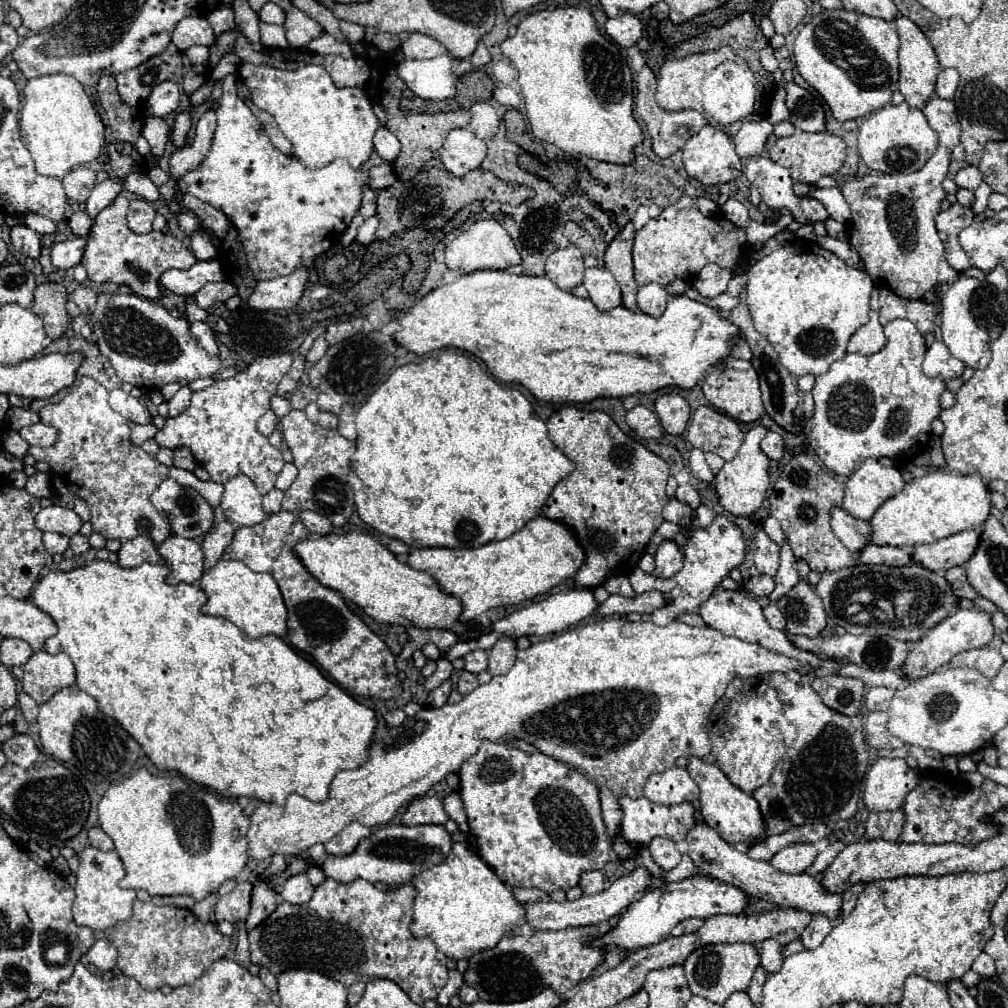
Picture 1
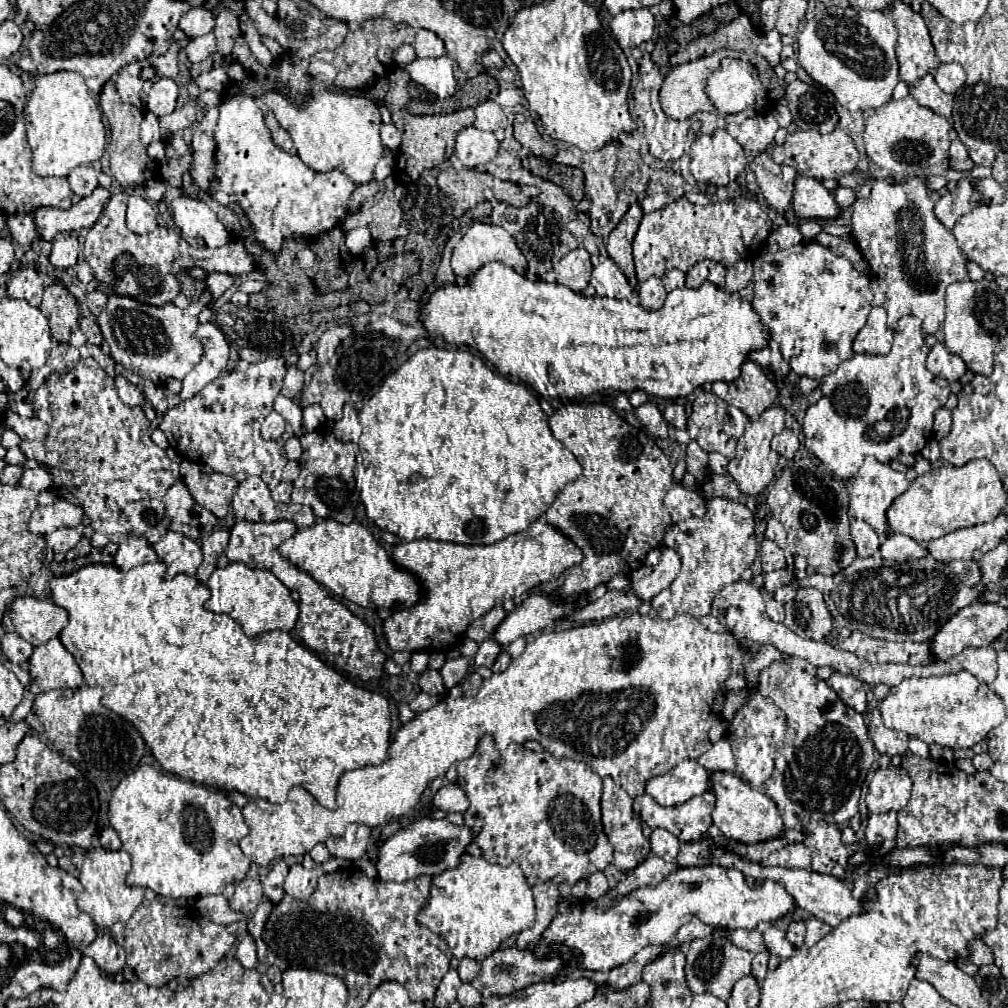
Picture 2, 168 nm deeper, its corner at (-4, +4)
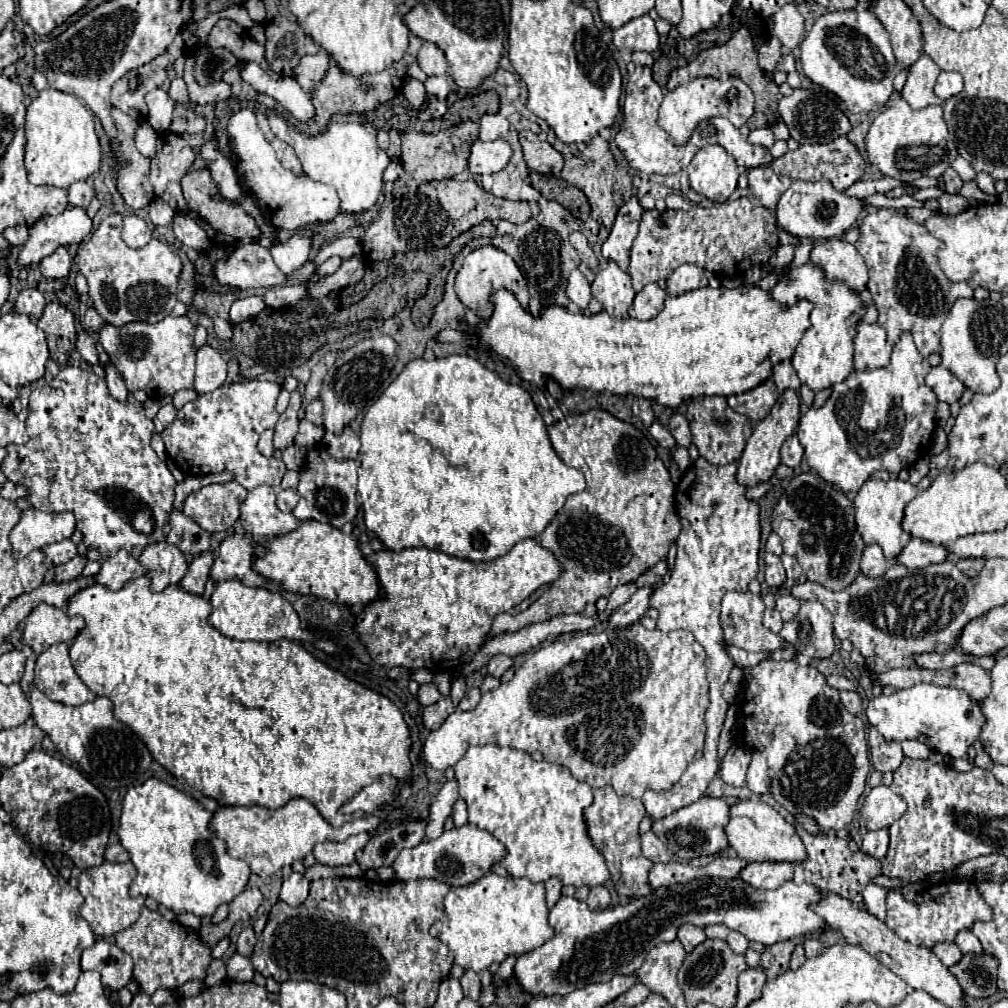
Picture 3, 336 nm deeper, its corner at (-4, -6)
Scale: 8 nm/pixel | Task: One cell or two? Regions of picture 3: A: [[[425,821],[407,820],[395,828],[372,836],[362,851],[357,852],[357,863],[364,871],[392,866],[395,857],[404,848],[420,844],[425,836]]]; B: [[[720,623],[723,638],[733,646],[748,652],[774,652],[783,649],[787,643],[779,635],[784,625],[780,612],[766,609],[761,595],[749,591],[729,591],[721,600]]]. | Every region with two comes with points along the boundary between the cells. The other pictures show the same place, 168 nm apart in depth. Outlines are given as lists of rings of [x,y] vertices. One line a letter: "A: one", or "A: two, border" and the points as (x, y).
A: one
B: two, border (765, 608), (762, 623), (765, 627), (778, 634)

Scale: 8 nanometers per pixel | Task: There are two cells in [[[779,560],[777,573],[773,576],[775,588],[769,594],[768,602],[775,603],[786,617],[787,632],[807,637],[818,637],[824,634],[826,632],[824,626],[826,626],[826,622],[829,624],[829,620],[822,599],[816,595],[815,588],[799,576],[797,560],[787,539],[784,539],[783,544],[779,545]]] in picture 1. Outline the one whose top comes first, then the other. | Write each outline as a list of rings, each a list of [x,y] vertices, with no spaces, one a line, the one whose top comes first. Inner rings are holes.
[[[784,539],[783,544],[779,545],[779,560],[777,573],[773,576],[775,588],[768,597],[768,602],[775,604],[781,596],[789,593],[789,590],[801,580],[797,560],[787,539]]]
[[[798,581],[776,605],[786,617],[787,632],[807,637],[818,637],[826,632],[824,626],[829,620],[822,599],[808,581]]]

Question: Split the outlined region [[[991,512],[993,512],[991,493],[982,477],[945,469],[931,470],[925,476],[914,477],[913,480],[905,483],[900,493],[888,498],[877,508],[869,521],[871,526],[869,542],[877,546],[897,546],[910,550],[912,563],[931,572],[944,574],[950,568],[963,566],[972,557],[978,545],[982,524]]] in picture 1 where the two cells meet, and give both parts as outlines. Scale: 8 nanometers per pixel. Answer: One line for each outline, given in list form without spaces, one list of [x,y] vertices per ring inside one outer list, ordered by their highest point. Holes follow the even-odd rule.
[[[931,470],[921,478],[905,483],[900,493],[888,498],[870,519],[869,542],[877,546],[897,546],[907,550],[921,544],[931,544],[964,530],[982,530],[986,518],[993,512],[987,483],[976,474]]]
[[[964,530],[931,544],[921,544],[910,550],[912,563],[944,574],[950,568],[963,566],[976,551],[978,540],[978,531]]]

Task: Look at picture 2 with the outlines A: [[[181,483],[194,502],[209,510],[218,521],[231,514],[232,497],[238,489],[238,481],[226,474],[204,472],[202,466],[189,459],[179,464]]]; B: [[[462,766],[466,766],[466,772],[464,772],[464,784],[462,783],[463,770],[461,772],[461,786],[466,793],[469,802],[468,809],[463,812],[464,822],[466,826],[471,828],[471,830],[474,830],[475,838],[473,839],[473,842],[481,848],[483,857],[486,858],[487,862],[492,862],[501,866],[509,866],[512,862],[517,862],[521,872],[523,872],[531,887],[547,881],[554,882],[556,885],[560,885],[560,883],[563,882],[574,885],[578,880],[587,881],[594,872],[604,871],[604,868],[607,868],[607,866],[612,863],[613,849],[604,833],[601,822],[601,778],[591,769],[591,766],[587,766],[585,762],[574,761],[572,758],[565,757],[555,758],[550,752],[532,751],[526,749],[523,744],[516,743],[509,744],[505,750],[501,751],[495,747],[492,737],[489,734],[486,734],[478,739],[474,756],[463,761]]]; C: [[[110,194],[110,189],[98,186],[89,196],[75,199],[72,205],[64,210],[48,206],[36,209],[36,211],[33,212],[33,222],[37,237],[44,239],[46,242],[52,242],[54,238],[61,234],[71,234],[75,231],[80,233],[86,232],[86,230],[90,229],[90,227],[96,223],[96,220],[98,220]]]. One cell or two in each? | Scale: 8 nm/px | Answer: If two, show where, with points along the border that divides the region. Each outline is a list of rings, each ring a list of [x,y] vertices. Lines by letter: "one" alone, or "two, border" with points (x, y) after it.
A: one
B: one
C: one

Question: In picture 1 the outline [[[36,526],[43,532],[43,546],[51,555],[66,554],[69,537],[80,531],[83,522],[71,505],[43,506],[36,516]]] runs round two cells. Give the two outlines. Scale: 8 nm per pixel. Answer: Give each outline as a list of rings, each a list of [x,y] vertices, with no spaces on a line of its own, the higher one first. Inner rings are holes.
[[[51,505],[43,506],[36,516],[36,526],[43,533],[56,532],[71,537],[80,531],[83,522],[76,514],[71,505]]]
[[[44,532],[43,546],[46,547],[46,551],[51,555],[57,553],[66,554],[69,547],[69,537],[64,536],[64,534],[57,534],[56,532]]]

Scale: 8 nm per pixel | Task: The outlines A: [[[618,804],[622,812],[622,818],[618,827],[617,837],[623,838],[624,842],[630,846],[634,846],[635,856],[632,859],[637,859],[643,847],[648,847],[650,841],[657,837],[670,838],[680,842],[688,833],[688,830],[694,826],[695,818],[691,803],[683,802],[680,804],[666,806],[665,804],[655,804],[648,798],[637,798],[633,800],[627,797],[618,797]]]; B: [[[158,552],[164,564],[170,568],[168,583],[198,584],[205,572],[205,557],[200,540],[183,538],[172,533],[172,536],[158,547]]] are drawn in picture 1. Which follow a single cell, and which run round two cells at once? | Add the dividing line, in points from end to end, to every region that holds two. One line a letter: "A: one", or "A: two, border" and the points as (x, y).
A: one
B: one

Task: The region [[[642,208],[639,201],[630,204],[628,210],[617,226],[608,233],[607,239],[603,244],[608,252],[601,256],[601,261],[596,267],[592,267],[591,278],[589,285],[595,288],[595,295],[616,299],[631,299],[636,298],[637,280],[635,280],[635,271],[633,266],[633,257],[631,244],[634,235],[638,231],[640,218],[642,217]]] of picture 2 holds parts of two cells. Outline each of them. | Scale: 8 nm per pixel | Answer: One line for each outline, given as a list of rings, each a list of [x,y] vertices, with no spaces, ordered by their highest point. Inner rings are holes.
[[[639,201],[630,204],[621,221],[608,233],[603,244],[603,250],[604,247],[608,250],[605,255],[614,260],[622,274],[626,276],[630,286],[633,286],[635,290],[637,289],[637,280],[635,280],[631,244],[638,231],[642,211]]]
[[[601,256],[601,261],[592,267],[589,285],[595,288],[595,295],[616,299],[636,298],[636,290],[630,286],[612,258]]]

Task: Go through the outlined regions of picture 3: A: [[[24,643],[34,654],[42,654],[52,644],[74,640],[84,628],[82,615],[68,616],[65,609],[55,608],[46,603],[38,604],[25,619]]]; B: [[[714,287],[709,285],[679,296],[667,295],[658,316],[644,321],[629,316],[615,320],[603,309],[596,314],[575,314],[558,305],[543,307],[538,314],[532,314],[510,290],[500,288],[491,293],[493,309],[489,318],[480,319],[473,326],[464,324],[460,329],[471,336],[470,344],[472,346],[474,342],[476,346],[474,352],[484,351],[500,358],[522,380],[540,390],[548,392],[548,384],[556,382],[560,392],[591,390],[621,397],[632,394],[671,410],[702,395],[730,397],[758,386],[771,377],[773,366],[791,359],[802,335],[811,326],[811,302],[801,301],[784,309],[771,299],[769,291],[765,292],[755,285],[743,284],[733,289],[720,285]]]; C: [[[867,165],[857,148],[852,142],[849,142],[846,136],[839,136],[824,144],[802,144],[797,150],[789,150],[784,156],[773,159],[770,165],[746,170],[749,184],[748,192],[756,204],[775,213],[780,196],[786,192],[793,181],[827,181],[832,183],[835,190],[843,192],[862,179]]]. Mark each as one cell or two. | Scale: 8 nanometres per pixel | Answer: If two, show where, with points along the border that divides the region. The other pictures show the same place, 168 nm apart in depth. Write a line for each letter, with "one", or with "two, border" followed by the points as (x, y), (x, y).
A: one
B: one
C: two, border (768, 165), (777, 173), (788, 175), (793, 180)

